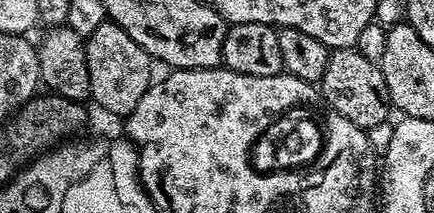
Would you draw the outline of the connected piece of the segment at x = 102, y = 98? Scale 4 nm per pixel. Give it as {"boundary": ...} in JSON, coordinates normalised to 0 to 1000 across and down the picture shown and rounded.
{"boundary":[[[247,89],[221,127],[217,155],[196,192],[196,254],[210,474],[228,507],[263,531],[272,559],[295,549],[302,521],[311,521],[320,465],[329,465],[329,446],[357,376],[355,291],[343,244],[320,221],[320,202],[311,202],[311,183],[302,183],[302,164],[283,146],[283,127],[263,117]]]}

